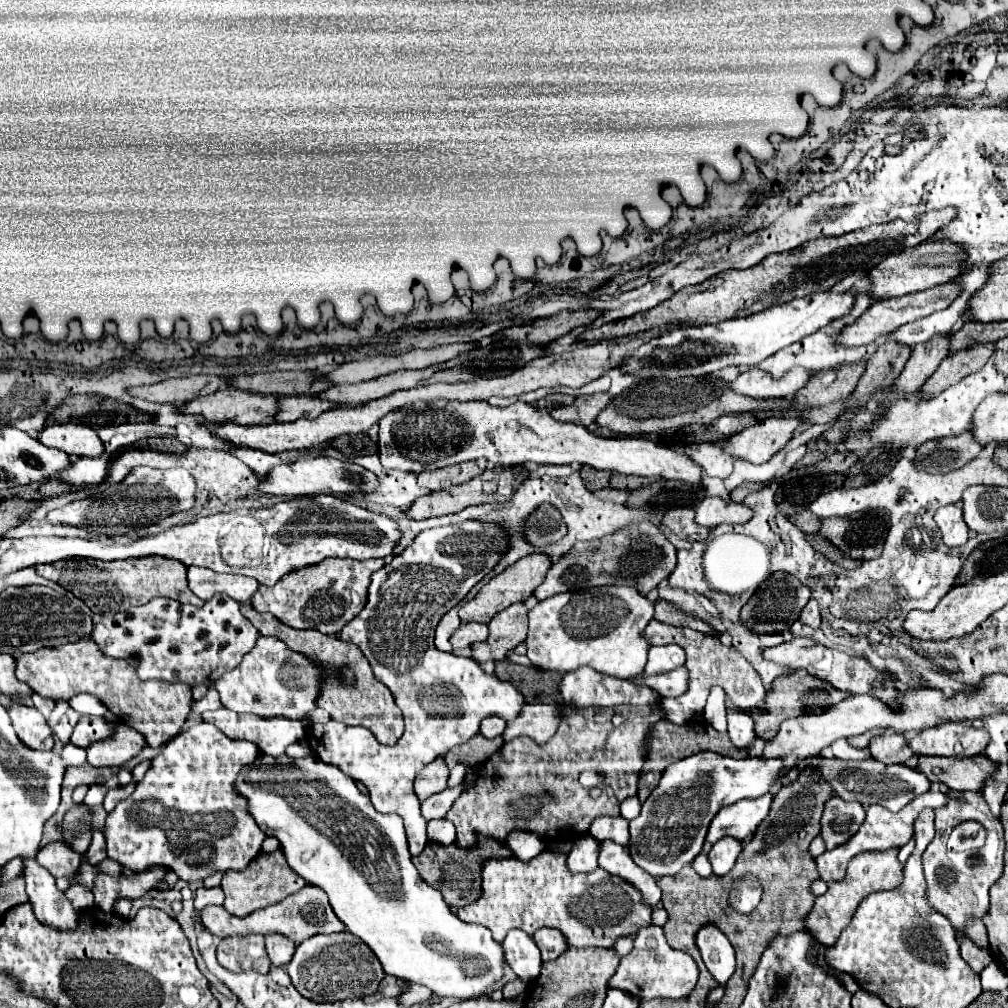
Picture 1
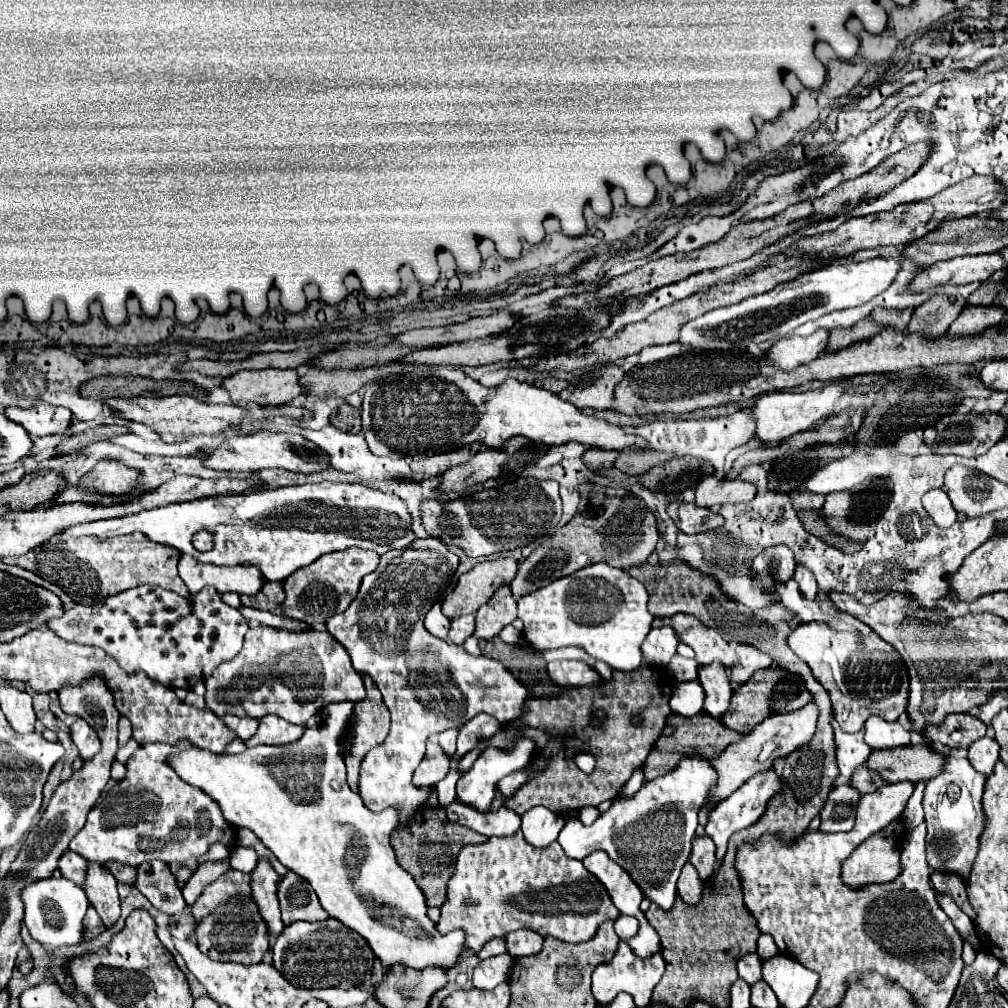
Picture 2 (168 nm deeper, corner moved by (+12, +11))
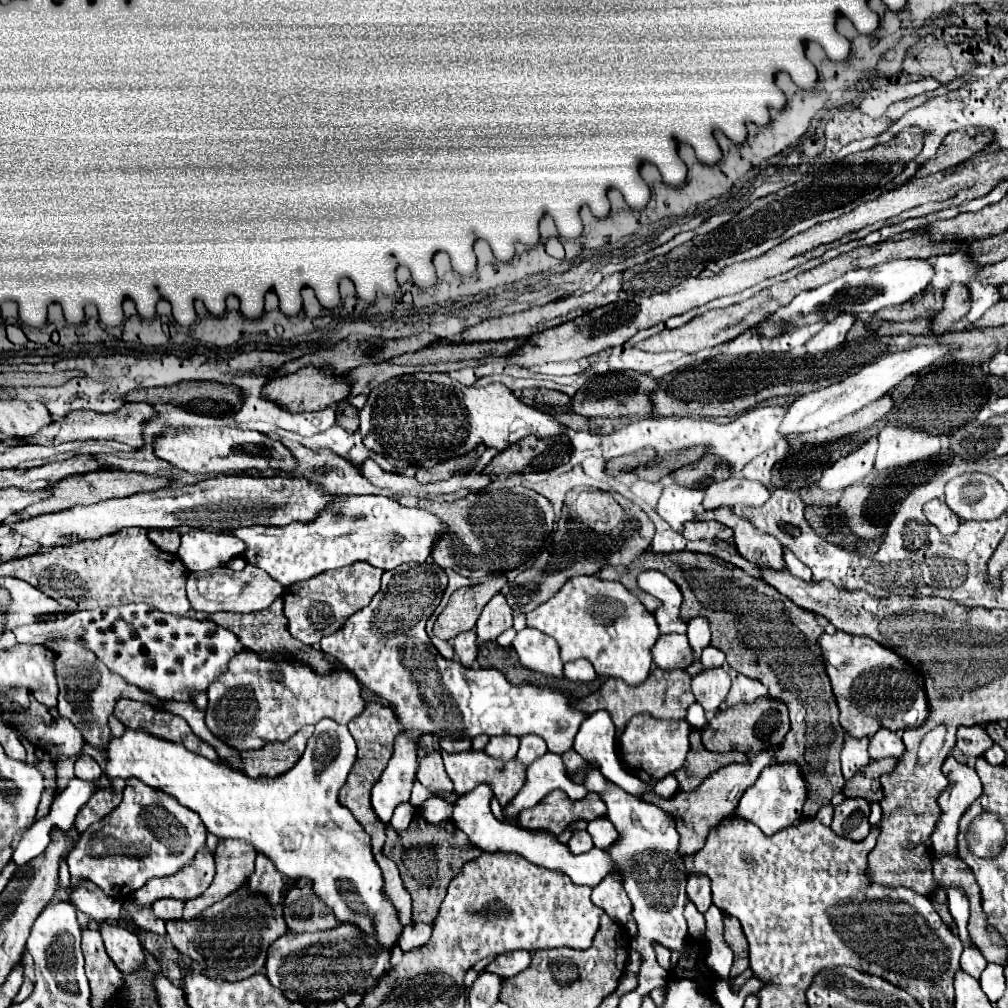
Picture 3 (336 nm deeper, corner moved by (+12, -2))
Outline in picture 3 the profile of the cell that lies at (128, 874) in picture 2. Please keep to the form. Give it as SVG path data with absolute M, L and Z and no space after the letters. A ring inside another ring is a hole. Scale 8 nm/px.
M208 848L198 850L192 864L176 872L174 876L148 880L146 886L138 888L128 900L134 904L152 904L158 898L178 898L182 902L200 896L214 878L214 856Z

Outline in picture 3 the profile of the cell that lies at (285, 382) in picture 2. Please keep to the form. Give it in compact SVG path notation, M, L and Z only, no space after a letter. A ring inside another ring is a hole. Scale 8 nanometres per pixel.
M308 366L308 368L300 368L294 374L286 374L270 380L262 396L266 396L266 400L274 404L282 404L282 408L290 408L290 412L314 412L314 410L324 410L326 406L342 402L348 396L348 384L338 380L338 376L332 374L332 368Z

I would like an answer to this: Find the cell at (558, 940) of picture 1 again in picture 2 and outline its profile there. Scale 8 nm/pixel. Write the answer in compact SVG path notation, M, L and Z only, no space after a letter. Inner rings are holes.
M512 931L510 935L506 935L506 949L510 957L526 957L526 955L534 955L542 949L542 937L534 935L534 931Z

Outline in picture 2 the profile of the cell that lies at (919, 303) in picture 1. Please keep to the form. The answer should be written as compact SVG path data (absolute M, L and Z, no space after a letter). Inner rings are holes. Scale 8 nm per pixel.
M1000 253L956 257L942 263L934 263L928 269L920 271L912 287L914 291L922 291L922 289L928 289L932 285L942 285L942 283L964 285L972 281L986 281L992 273L1002 271L1002 269L1006 269L1006 263Z

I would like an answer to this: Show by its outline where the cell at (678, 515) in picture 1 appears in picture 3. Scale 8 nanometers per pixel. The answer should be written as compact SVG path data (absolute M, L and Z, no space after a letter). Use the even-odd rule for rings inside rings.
M694 520L694 522L684 522L684 530L682 536L686 540L714 540L716 532L724 528L718 522L708 522L708 520Z

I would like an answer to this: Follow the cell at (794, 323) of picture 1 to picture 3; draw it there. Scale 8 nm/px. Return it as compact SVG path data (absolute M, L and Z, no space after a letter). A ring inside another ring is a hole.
M914 258L894 260L894 262L874 266L874 268L864 268L864 270L850 270L844 276L840 276L820 288L800 292L790 304L778 308L778 312L772 312L770 316L766 316L766 320L762 320L762 324L756 324L754 330L760 336L774 338L778 332L790 332L790 330L796 330L800 326L814 324L814 322L830 322L842 312L854 312L854 314L870 312L870 314L874 314L888 306L900 306L906 300L920 294L928 286L932 274L934 274L934 270L926 260L914 260Z

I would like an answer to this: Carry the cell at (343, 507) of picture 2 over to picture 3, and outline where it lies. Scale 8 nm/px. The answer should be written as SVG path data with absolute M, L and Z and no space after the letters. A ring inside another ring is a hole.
M372 494L372 496L340 496L334 502L330 502L308 524L292 522L286 526L250 526L250 528L226 530L226 534L238 536L246 544L242 558L248 564L254 564L254 566L266 570L274 580L278 580L284 588L288 588L290 584L310 580L316 574L354 564L358 560L364 560L382 570L392 570L406 562L426 562L430 558L430 550L436 542L436 536L442 530L444 530L444 524L434 514L416 510L416 508L406 508L388 496Z

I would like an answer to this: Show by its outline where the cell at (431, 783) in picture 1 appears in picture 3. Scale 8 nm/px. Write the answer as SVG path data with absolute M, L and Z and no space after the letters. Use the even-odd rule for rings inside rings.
M438 750L428 752L420 758L420 766L416 772L416 780L428 788L430 792L452 792L452 780L446 776L446 768L442 762L442 754Z

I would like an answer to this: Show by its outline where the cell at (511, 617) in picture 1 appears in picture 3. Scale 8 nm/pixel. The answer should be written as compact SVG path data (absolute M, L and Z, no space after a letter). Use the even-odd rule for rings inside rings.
M496 594L482 610L478 624L476 624L476 634L480 640L496 640L504 630L512 628L512 610L502 594Z

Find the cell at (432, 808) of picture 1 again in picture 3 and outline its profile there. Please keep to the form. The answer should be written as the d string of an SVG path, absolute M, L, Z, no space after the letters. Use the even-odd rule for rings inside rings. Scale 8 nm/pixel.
M496 736L496 738L490 738L484 752L498 760L512 760L518 752L518 746L520 746L520 738L516 736Z

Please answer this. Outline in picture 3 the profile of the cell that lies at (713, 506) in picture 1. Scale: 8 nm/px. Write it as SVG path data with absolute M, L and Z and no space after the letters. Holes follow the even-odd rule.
M722 480L718 484L712 484L706 490L704 496L704 510L714 510L720 506L734 508L736 504L742 506L762 506L770 498L770 492L760 484L760 482L750 482L750 480Z

